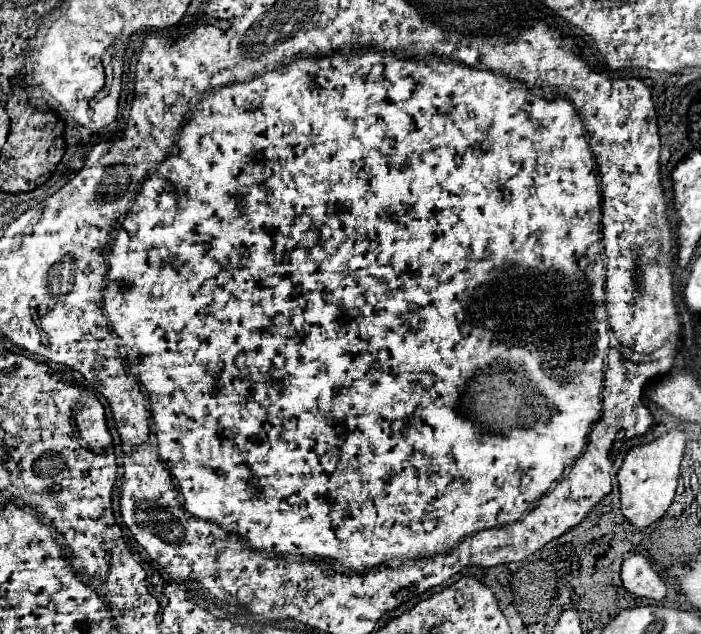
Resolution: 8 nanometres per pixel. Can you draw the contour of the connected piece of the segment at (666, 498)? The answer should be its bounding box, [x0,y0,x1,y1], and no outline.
[618,426,684,528]

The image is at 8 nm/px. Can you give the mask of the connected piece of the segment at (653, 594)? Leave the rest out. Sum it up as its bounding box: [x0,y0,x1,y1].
[622,554,666,600]

